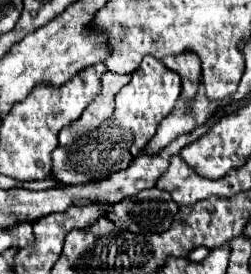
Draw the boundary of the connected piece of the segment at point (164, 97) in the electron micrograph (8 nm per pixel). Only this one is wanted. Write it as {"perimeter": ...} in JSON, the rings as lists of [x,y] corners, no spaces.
{"perimeter":[[[147,55],[141,61],[139,69],[131,75],[129,85],[115,95],[115,109],[111,119],[101,123],[97,129],[87,131],[83,137],[75,139],[71,147],[57,147],[51,153],[53,163],[49,177],[59,181],[59,185],[77,185],[99,181],[119,169],[127,169],[127,165],[131,165],[131,161],[143,151],[143,147],[155,135],[161,119],[167,117],[167,113],[173,109],[179,93],[179,75],[167,69],[159,59]]]}

